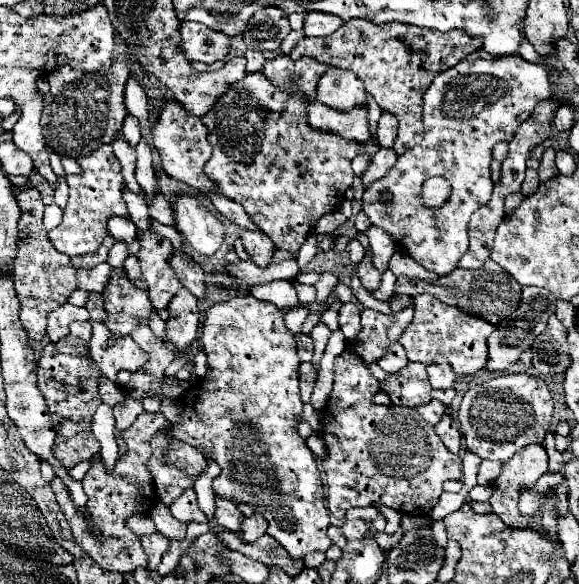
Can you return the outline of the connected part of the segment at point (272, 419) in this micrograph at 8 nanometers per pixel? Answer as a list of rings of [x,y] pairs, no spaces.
[[[248,291],[234,295],[226,303],[218,303],[206,311],[202,325],[202,349],[208,357],[208,373],[180,399],[182,423],[168,423],[152,437],[152,457],[146,467],[154,479],[158,497],[172,505],[186,489],[194,487],[194,479],[184,475],[178,467],[166,465],[162,455],[170,449],[170,443],[182,441],[202,451],[206,459],[214,459],[220,465],[220,475],[214,479],[214,495],[234,503],[252,505],[268,521],[266,533],[274,537],[294,559],[306,557],[310,551],[326,551],[332,541],[326,535],[328,509],[324,503],[324,487],[318,465],[306,441],[298,435],[298,423],[302,417],[302,401],[298,391],[298,365],[294,333],[284,325],[284,313],[272,303],[254,299]]]

